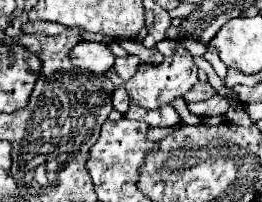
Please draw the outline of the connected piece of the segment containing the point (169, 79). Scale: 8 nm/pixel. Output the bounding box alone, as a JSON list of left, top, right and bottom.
[125,42,197,108]

